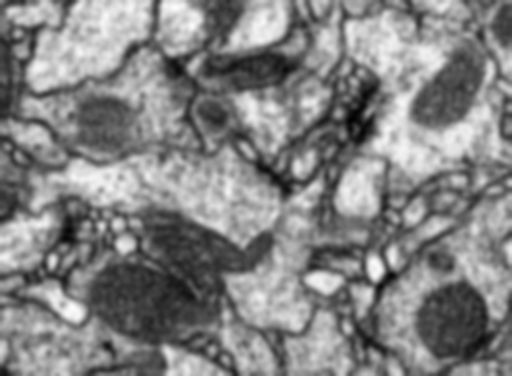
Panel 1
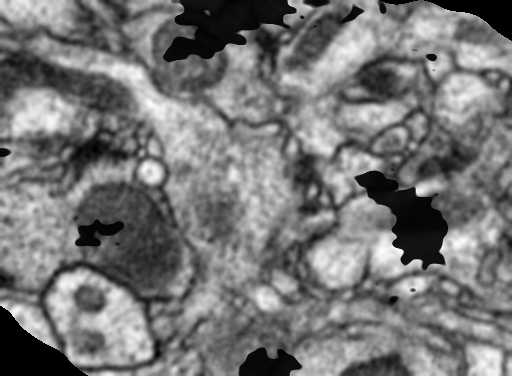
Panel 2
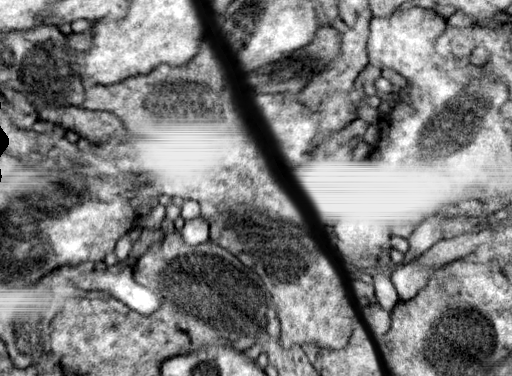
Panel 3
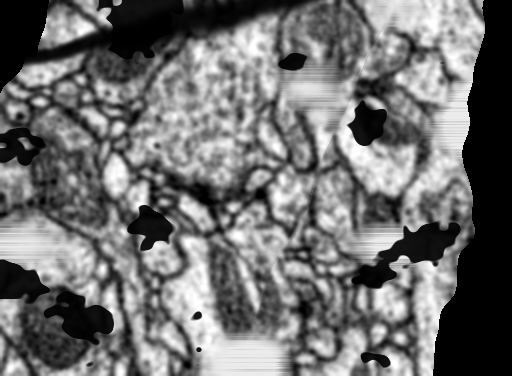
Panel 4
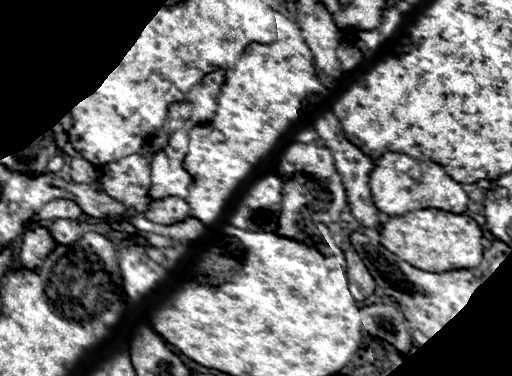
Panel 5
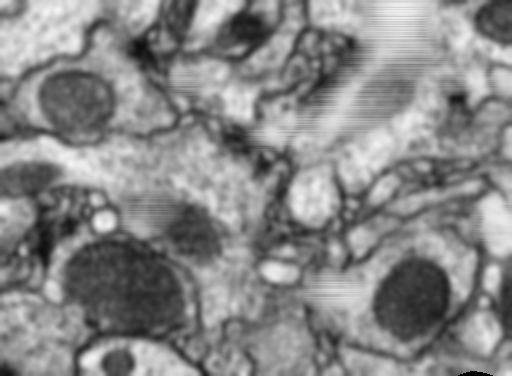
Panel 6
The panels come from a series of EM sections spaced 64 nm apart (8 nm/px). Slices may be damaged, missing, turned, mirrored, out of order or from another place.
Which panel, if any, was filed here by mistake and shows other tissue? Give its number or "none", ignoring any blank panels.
5

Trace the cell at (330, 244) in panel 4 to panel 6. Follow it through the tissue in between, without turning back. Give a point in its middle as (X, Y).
(297, 69)

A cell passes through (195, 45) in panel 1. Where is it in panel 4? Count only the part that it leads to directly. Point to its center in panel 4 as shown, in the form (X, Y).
(423, 79)

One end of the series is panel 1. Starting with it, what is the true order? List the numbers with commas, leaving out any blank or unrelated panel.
1, 3, 6, 2, 4

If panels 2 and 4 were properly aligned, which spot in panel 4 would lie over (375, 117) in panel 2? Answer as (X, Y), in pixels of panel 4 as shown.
(339, 224)

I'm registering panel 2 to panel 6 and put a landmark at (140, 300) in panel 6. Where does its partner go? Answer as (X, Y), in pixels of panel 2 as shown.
(140, 257)

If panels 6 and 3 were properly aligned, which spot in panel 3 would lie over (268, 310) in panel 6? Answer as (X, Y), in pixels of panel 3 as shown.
(344, 333)

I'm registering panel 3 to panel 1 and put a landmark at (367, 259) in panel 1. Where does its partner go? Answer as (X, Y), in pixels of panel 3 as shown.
(378, 286)

